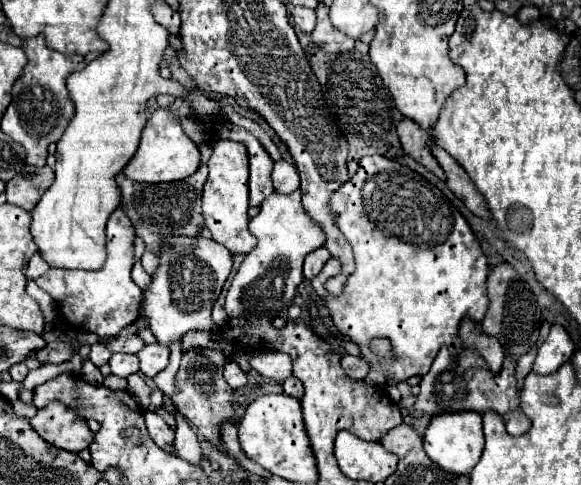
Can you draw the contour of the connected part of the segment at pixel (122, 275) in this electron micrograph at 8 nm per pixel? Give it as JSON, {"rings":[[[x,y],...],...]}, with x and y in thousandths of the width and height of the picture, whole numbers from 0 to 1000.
{"rings":[[[203,427],[182,468],[182,513],[186,534],[179,555],[172,559],[114,559],[114,555],[83,555],[62,584],[76,600],[90,608],[103,645],[117,662],[117,670],[131,674],[134,682],[169,687],[172,695],[200,695],[210,674],[231,666],[241,649],[244,600],[227,579],[224,559],[231,551],[231,489],[234,476],[220,452],[220,443]]]}

